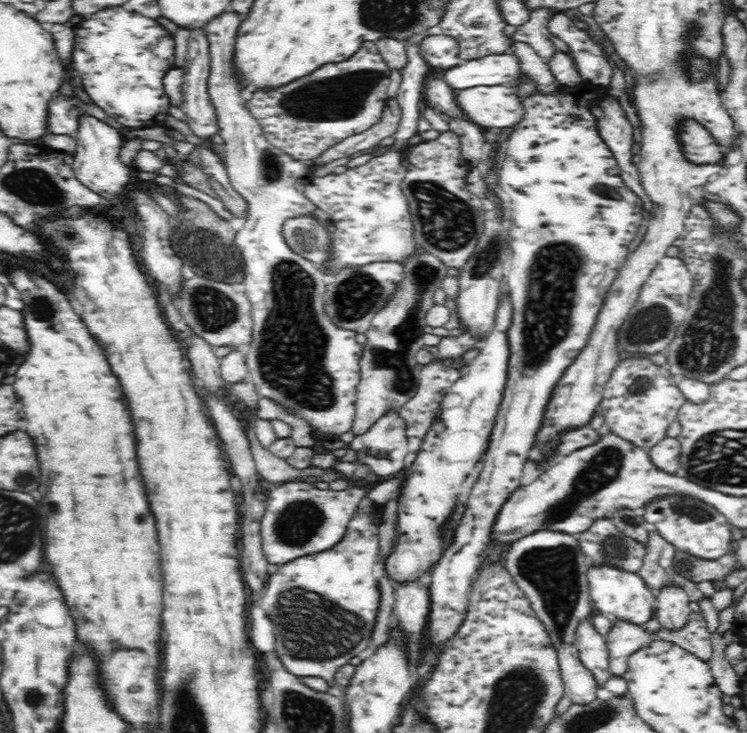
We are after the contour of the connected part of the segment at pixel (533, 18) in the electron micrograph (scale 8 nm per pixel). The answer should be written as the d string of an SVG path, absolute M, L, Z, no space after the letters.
M557 8L530 9L530 18L526 24L516 27L511 34L512 41L529 44L543 59L554 54L554 43L550 40L549 24L551 18L560 13Z

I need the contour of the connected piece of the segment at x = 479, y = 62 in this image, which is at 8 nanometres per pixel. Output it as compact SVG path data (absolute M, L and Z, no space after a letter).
M506 52L464 61L462 66L453 66L442 71L444 82L452 90L464 90L475 86L508 85L516 81L522 70L516 55Z

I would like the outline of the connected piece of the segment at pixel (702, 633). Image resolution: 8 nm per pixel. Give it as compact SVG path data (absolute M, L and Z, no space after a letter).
M693 613L689 616L688 622L680 629L668 631L661 629L654 635L653 639L667 640L681 646L684 650L696 653L699 657L707 659L712 656L712 641L710 632L706 627L706 621L701 613Z

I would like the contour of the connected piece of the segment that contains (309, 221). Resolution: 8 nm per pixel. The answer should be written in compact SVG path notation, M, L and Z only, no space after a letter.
M311 214L288 219L283 226L288 246L306 260L323 266L330 254L330 233Z

